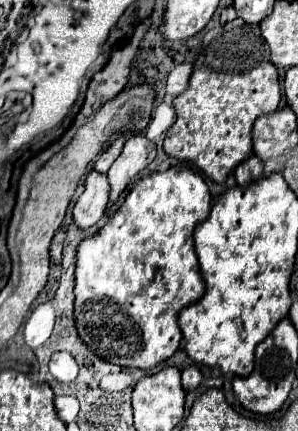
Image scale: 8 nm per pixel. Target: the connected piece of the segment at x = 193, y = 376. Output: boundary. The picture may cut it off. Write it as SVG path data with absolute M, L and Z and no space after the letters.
M190 365L190 367L186 367L186 369L182 371L182 385L184 385L184 391L196 389L200 383L202 383L202 373L200 373L198 367Z

